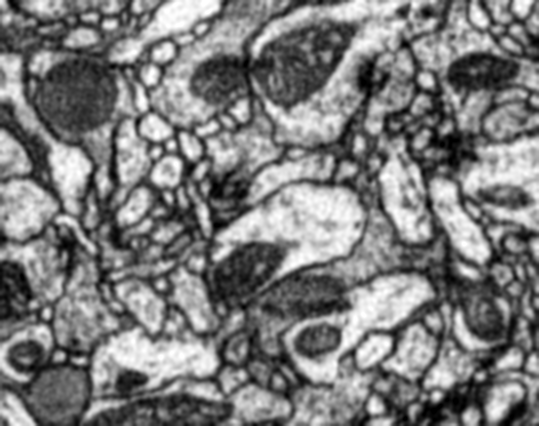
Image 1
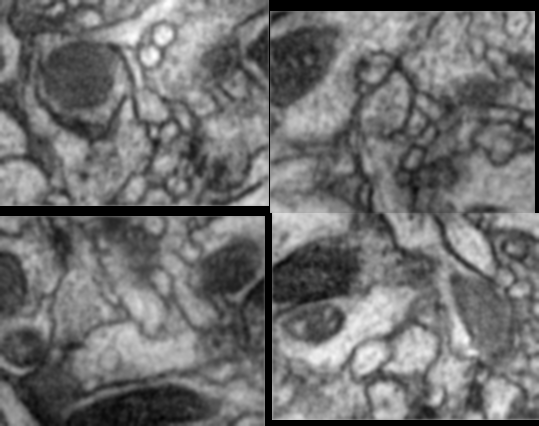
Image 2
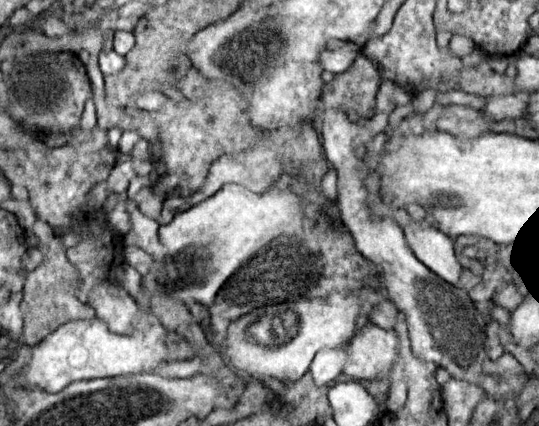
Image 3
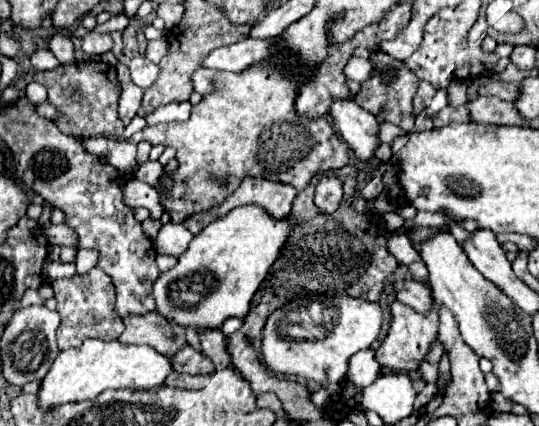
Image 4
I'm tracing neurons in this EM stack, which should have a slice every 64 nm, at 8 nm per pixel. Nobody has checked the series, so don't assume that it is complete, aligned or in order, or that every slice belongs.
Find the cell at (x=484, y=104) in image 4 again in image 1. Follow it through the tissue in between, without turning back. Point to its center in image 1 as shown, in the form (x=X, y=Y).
(x=504, y=122)

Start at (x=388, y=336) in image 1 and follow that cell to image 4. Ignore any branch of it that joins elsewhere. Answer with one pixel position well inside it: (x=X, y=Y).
(x=363, y=369)

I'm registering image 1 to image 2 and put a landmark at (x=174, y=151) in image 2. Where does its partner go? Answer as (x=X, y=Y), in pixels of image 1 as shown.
(x=174, y=169)

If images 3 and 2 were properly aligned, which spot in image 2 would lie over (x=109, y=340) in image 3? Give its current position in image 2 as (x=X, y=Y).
(x=141, y=343)

